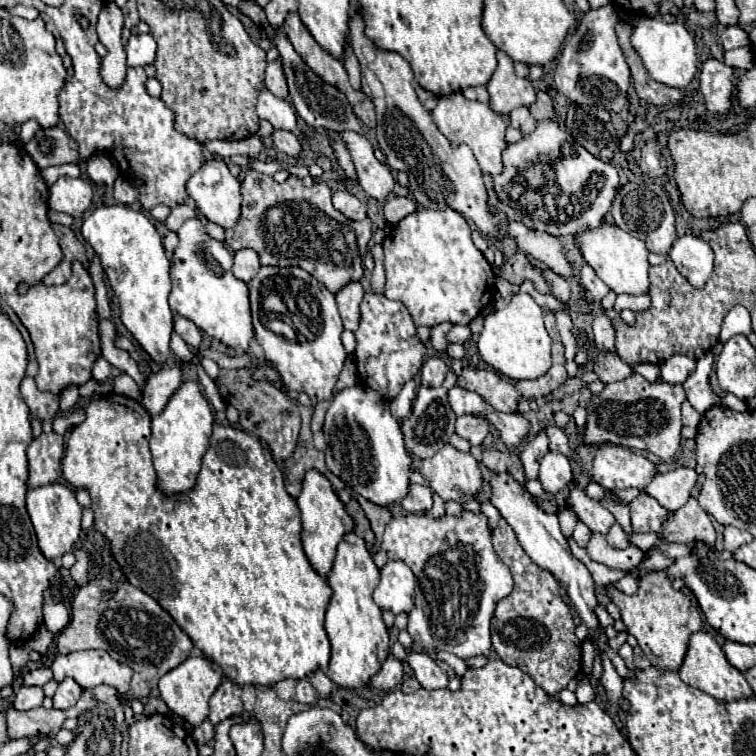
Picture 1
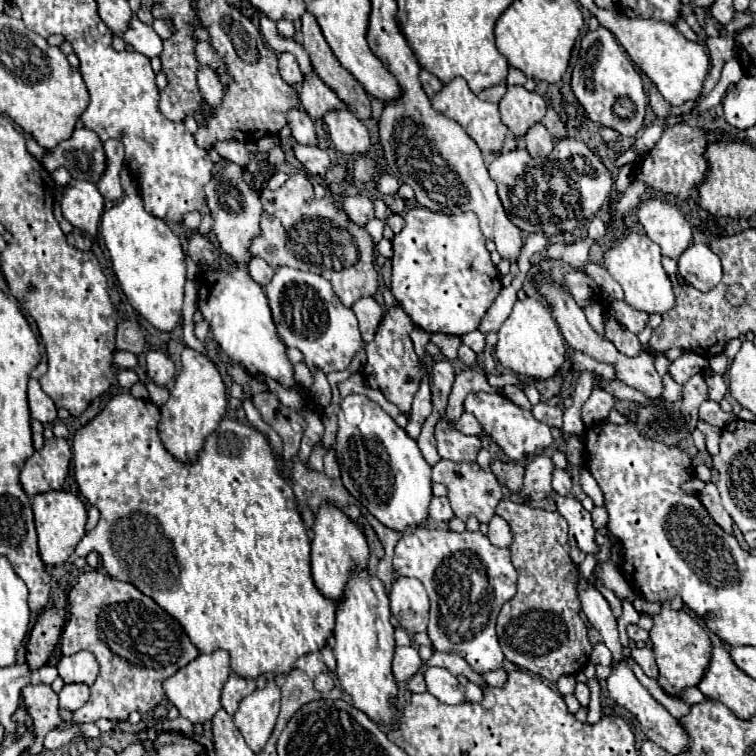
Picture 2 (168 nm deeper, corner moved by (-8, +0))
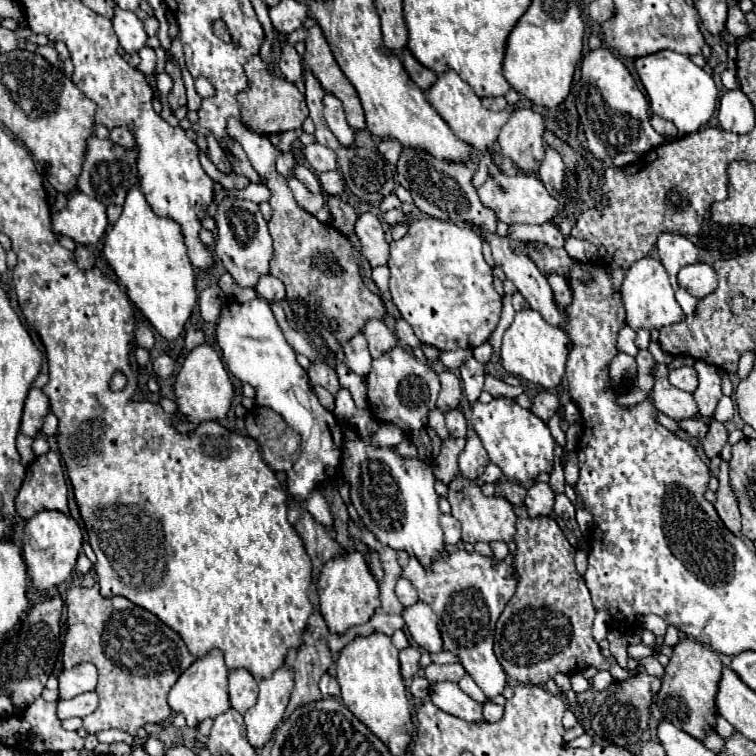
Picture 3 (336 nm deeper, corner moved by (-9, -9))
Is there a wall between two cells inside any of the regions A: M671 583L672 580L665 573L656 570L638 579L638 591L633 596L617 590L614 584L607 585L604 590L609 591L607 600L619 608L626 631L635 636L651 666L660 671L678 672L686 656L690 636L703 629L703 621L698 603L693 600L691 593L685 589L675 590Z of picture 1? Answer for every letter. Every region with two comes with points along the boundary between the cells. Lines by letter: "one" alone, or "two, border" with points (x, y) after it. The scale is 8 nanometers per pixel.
A: one

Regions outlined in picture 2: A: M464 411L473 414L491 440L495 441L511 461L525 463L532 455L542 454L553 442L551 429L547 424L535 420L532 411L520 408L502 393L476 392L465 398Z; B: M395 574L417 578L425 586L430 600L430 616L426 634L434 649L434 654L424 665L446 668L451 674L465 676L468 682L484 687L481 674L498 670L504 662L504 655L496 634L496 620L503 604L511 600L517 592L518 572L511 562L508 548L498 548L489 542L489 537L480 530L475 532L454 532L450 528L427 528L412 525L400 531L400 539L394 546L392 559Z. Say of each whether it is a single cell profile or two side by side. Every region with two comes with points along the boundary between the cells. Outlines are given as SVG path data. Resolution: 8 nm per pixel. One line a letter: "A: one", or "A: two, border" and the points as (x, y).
A: one
B: two, border (434, 651), (458, 653), (480, 675)

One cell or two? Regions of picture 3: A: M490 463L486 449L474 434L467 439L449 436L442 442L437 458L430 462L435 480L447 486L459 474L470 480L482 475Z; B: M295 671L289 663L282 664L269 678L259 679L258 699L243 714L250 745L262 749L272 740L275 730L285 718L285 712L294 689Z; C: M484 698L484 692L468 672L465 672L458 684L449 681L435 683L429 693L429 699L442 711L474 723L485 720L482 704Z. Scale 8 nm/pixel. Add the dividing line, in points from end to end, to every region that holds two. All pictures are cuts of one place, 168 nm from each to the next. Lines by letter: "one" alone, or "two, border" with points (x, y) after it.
A: two, border (466, 439), (465, 445), (457, 457), (460, 473)
B: one
C: two, border (456, 684), (469, 696), (481, 702)

